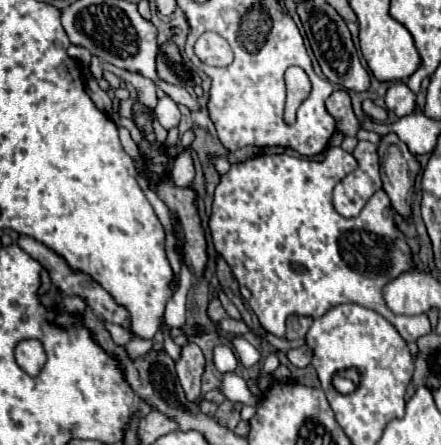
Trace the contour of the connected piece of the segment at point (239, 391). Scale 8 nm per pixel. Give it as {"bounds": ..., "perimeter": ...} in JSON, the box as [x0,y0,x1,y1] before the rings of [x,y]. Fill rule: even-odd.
{"bounds":[221,372,261,408],"perimeter":[[[229,372],[229,374],[223,376],[221,392],[225,394],[225,398],[237,398],[237,402],[247,404],[247,406],[253,406],[253,408],[257,408],[259,406],[259,400],[261,400],[259,396],[255,396],[249,390],[247,382],[243,378],[239,378],[237,374],[233,374],[233,372]]]}

